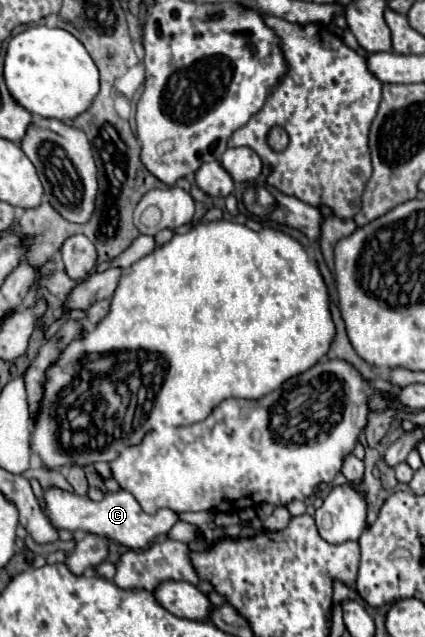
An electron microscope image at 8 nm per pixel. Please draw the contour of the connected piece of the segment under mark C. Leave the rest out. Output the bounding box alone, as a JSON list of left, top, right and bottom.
[44,487,178,549]

